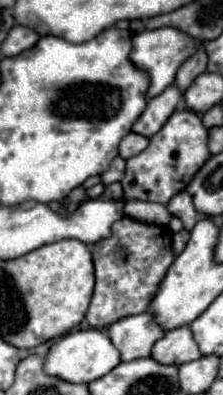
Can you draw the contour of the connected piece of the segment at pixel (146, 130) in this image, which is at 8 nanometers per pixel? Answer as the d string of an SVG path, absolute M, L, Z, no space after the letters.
M174 84L168 86L160 96L150 98L146 110L144 110L142 116L134 122L132 132L142 134L142 136L146 136L146 138L154 136L154 134L164 126L164 122L170 118L170 114L176 110L176 104L180 102L180 98L182 98L182 96L180 96L180 92L178 92L178 88L176 88Z

